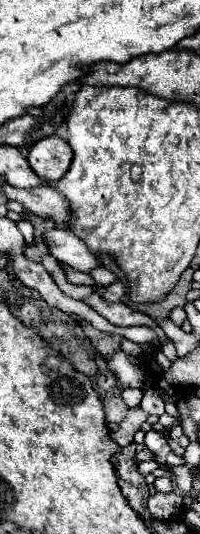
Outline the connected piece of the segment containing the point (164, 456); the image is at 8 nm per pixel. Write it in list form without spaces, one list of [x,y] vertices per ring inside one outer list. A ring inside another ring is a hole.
[[[156,430],[146,432],[144,444],[146,444],[146,448],[154,454],[156,462],[162,462],[162,464],[164,464],[164,462],[166,462],[166,464],[180,464],[180,462],[182,462],[182,458],[176,458],[176,456],[172,454],[168,440],[166,440],[160,432],[156,432]],[[170,460],[174,460],[174,462],[170,462]]]

